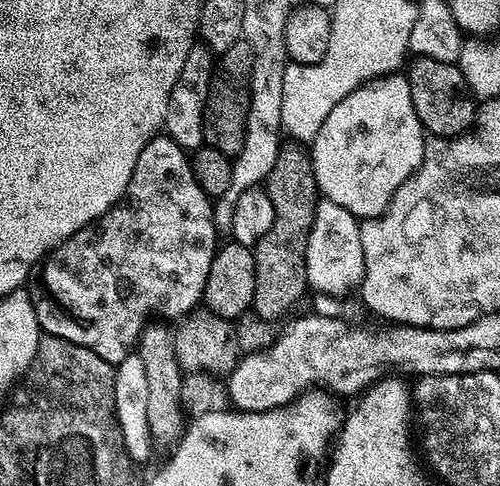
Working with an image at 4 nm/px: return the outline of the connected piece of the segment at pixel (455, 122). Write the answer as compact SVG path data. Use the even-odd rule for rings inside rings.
M426 57L411 61L408 65L408 76L412 87L412 105L416 107L416 115L427 134L451 139L471 132L476 125L476 114L480 105L457 64L437 62Z

